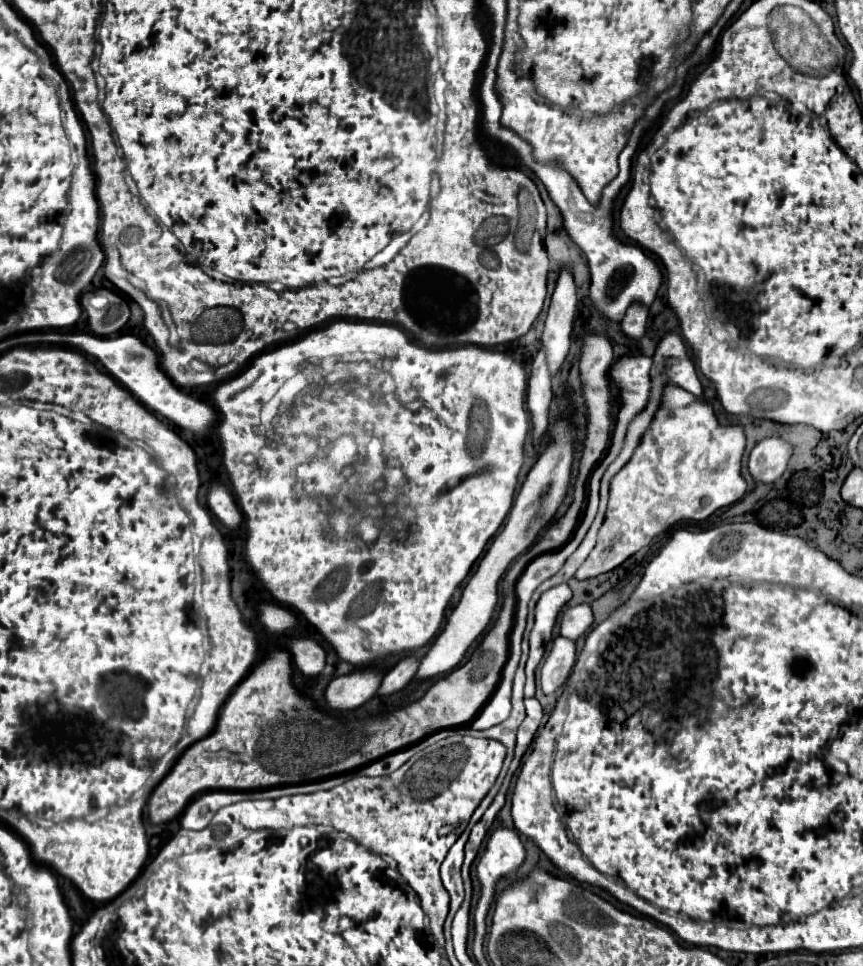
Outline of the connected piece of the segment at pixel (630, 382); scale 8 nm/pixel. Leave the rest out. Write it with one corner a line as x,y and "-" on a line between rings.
623,356
613,364
613,382
617,382
623,398
623,406
617,414
617,428
613,434
613,442
607,454
619,454
619,446
623,446
623,438
631,420
647,408
649,390
651,390
651,358
647,356

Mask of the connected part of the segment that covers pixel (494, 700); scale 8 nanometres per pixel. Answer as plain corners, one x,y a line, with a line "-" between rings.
513,656
507,658
497,690
493,692
491,700
481,708
477,718
471,722
473,730
487,730
487,728
497,726
509,718
509,714
511,714
511,684
513,684
517,664
519,664
519,658
513,658

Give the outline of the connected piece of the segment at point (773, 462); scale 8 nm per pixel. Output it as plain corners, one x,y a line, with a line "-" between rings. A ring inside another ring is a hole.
781,438
761,440
747,460
747,468
755,484
775,484
783,476
791,452
791,444

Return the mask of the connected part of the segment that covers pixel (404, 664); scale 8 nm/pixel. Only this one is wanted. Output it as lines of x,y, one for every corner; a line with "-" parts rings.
417,658
399,660
397,666
385,674
385,678
377,690
377,696
391,696
391,694
403,690
409,684
409,680
413,678
413,672
417,670
417,666
419,666

